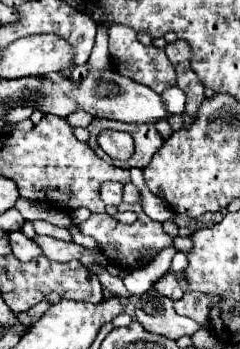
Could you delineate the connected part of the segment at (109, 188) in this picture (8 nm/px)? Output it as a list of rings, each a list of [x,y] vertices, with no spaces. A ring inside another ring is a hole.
[[[107,182],[105,186],[101,186],[101,200],[105,204],[113,204],[113,206],[119,206],[121,204],[121,192],[123,192],[123,186],[117,184],[117,182]]]

